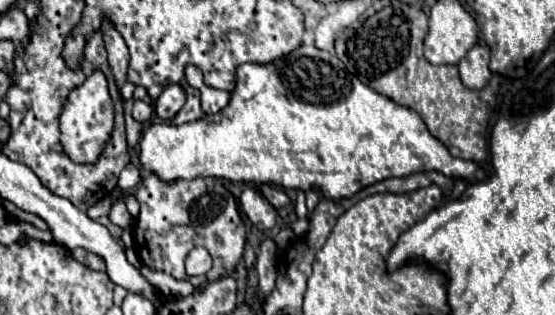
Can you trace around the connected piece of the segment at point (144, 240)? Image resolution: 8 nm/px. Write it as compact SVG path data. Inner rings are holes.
M147 174L141 180L141 184L137 186L135 196L141 204L141 212L139 212L135 226L133 226L133 242L135 242L135 250L137 250L137 256L143 266L147 266L151 270L167 272L175 280L189 280L195 288L201 288L205 282L211 282L211 280L217 280L223 276L231 276L235 272L235 266L241 260L243 248L245 248L245 226L239 216L239 208L235 204L235 198L231 196L229 190L223 188L223 184L219 184L215 178L163 182L157 174ZM195 246L203 246L209 250L209 254L213 258L213 270L205 276L189 278L185 274L185 258L187 258L189 250Z

